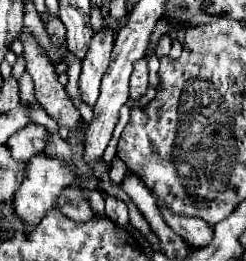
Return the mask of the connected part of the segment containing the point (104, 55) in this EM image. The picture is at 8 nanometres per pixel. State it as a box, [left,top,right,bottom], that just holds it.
[80,21,114,107]

